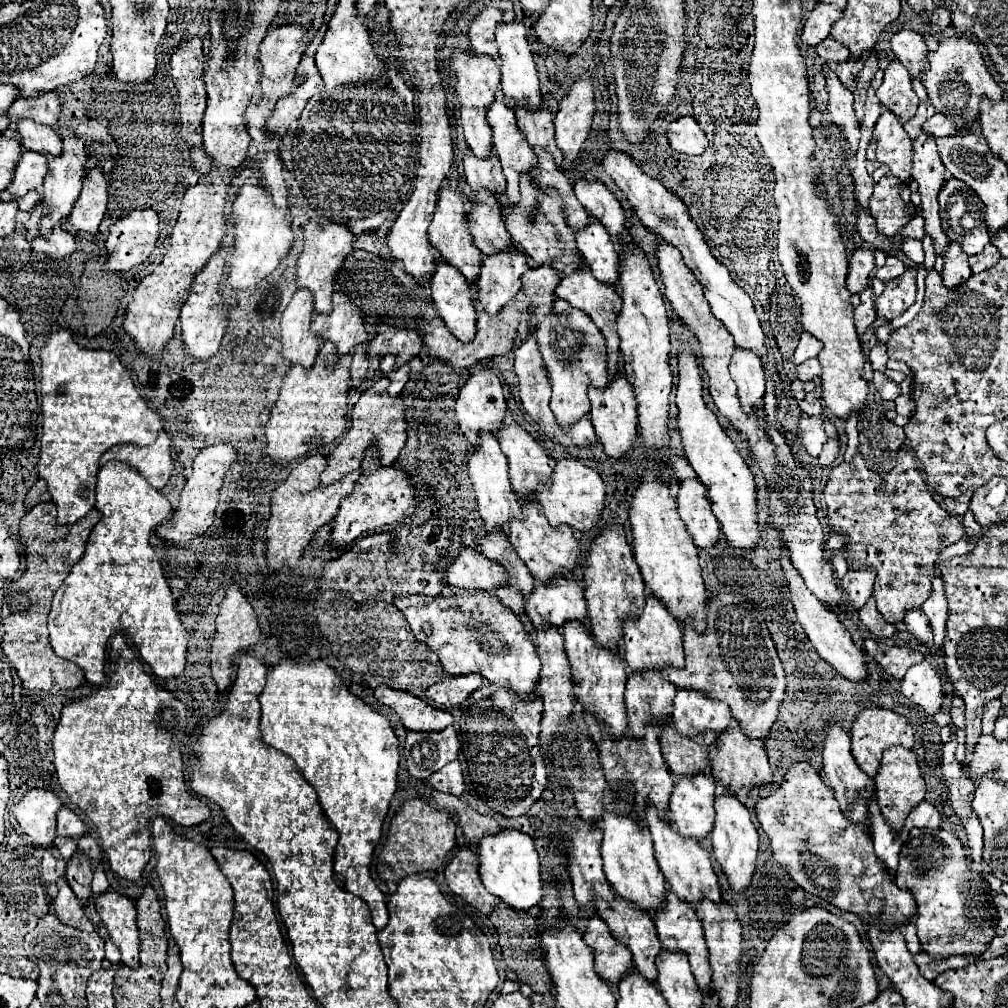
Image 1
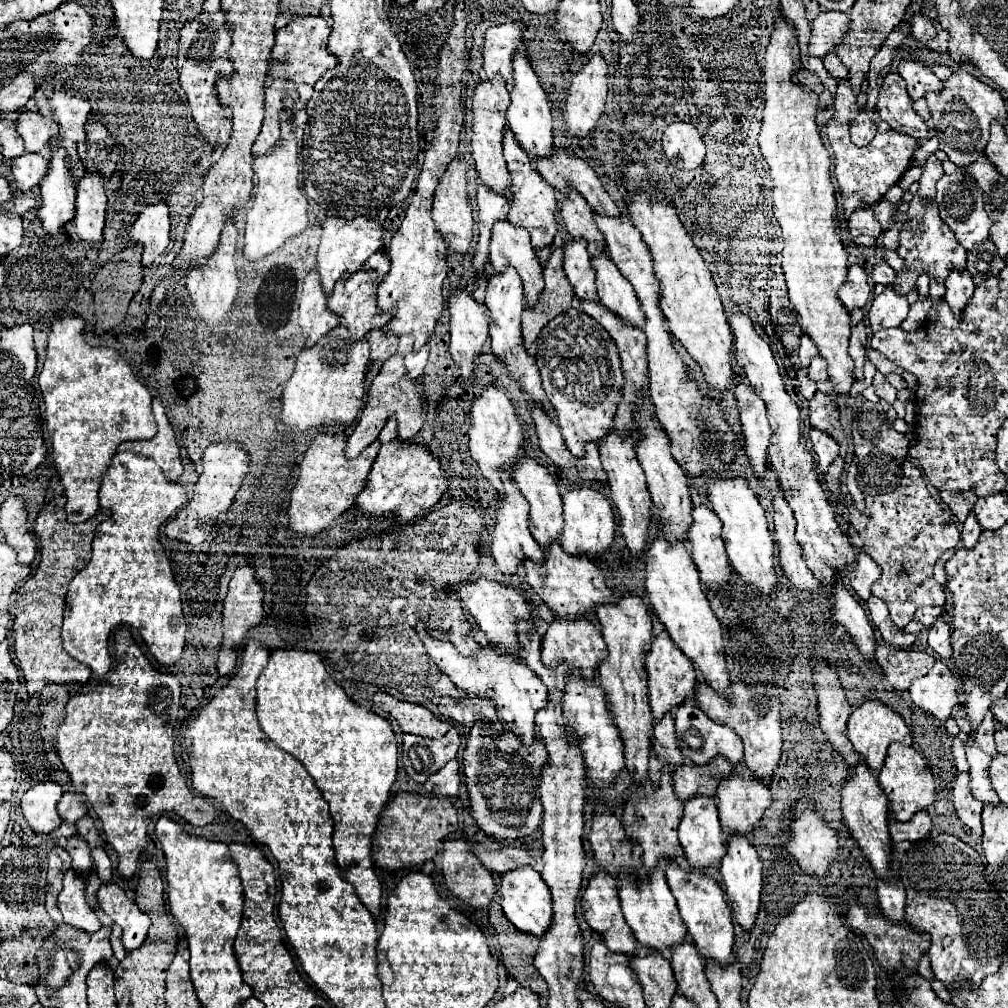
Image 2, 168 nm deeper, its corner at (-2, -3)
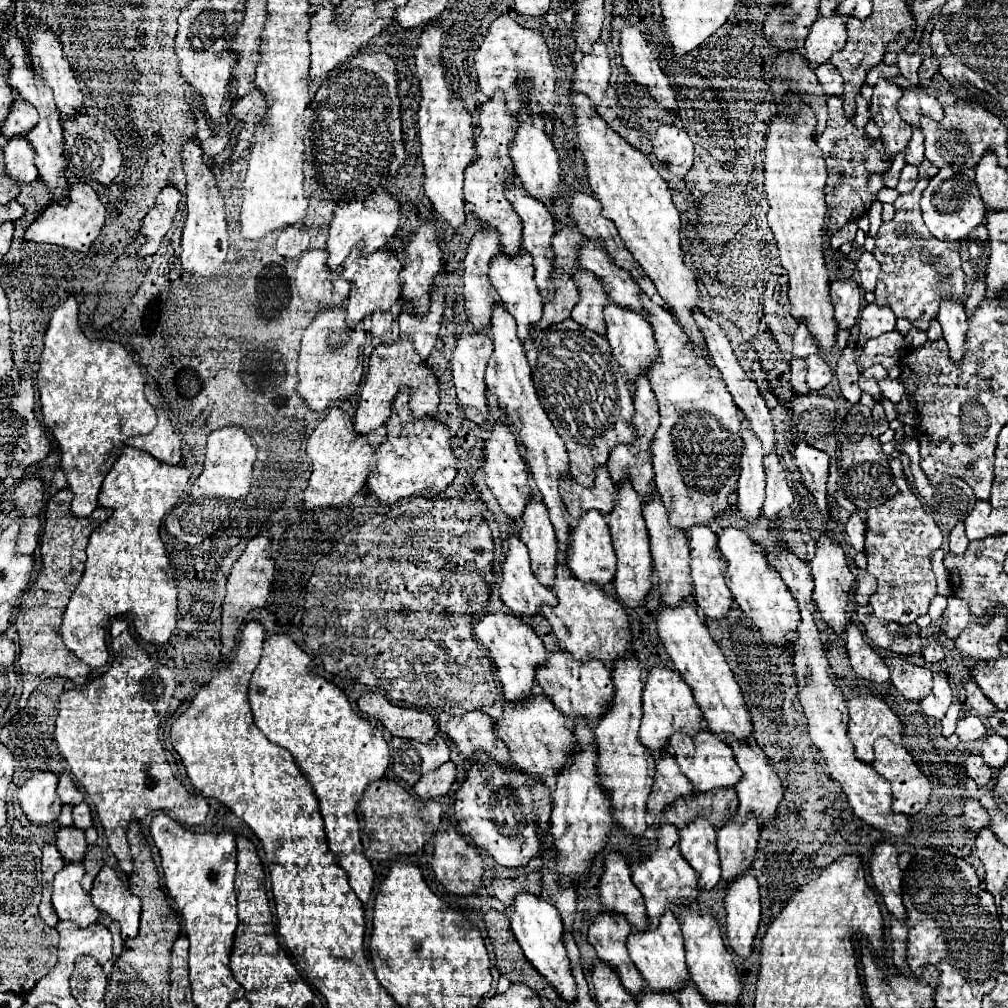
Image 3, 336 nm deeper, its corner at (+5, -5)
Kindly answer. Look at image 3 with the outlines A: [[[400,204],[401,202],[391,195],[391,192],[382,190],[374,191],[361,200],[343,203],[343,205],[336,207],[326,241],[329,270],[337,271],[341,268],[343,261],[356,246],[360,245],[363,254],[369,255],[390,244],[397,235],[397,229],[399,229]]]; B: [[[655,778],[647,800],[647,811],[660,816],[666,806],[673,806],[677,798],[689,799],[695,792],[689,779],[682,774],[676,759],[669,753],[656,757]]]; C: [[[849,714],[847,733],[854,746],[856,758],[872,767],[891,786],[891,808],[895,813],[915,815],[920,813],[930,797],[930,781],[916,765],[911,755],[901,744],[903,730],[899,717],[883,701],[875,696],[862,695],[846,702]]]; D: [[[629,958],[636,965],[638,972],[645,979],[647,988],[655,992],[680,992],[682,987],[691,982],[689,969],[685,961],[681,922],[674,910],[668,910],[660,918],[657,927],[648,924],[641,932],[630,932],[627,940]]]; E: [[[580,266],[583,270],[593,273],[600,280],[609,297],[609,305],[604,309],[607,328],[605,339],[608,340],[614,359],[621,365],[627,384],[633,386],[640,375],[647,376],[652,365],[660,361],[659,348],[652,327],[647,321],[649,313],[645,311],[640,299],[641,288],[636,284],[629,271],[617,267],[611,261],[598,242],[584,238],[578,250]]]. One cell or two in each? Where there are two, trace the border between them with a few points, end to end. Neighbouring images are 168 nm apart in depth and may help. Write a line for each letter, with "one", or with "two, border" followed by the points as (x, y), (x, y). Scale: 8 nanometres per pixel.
A: one
B: one
C: two, border (900, 744), (893, 742), (887, 737), (880, 736), (873, 743), (873, 759), (871, 763)
D: one
E: two, border (610, 301), (622, 307), (629, 307), (646, 318)

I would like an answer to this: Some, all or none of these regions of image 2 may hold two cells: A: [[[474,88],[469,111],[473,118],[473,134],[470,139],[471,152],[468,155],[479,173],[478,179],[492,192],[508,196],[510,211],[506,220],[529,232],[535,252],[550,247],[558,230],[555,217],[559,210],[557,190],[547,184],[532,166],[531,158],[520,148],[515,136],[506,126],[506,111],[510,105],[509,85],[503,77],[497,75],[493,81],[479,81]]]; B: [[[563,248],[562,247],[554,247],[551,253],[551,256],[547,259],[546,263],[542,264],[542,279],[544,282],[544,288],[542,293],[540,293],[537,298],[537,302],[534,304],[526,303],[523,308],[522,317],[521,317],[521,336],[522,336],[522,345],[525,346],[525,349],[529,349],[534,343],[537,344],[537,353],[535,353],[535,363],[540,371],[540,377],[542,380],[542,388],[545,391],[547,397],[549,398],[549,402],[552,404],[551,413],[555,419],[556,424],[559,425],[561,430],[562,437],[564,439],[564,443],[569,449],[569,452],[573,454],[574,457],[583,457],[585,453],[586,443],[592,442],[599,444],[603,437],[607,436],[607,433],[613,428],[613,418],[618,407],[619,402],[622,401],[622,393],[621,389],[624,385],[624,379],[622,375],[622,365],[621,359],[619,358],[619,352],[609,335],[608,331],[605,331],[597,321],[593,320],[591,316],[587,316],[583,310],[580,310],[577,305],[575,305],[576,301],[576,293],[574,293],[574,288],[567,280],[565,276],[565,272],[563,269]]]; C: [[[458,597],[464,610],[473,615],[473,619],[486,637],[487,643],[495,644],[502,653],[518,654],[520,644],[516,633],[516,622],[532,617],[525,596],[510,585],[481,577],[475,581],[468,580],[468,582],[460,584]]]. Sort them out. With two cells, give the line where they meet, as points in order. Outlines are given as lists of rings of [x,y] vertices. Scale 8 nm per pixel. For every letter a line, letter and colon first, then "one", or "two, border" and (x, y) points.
A: two, border (507, 127), (502, 132), (501, 151), (510, 181), (509, 196)
B: two, border (573, 304), (555, 315), (541, 329), (535, 340), (536, 342)
C: one

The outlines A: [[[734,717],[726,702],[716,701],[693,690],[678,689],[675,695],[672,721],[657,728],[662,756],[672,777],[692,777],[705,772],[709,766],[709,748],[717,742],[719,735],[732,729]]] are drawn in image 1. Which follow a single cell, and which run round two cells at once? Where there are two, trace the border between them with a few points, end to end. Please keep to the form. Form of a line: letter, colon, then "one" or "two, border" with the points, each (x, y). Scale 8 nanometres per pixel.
A: two, border (672, 721), (673, 728), (682, 736), (694, 737), (699, 733), (710, 731), (718, 735)

